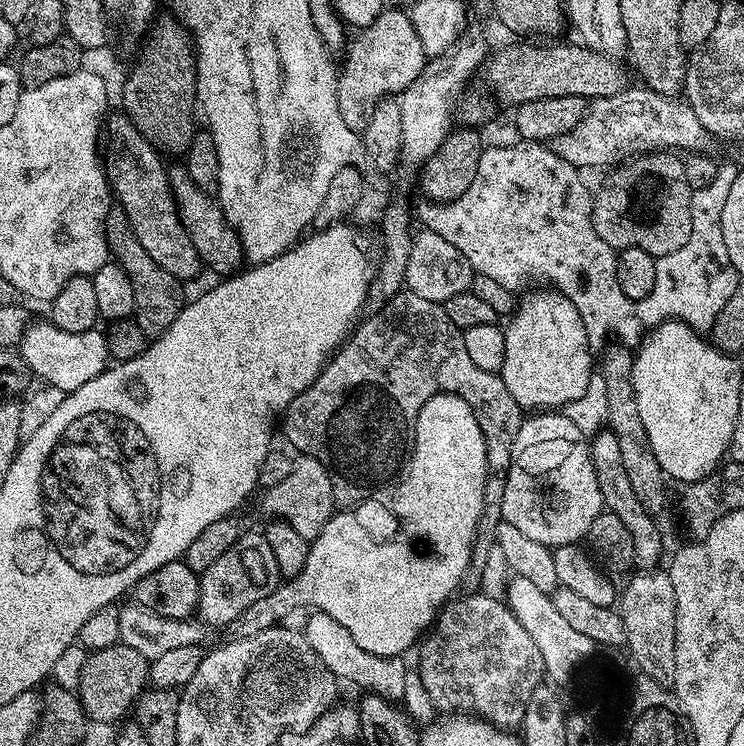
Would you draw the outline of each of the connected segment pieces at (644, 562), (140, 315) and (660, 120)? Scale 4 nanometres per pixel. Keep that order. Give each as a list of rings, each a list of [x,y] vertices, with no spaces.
[[[601,430],[591,437],[592,465],[594,466],[594,478],[598,478],[598,490],[602,490],[604,507],[607,511],[618,514],[618,519],[624,523],[626,530],[634,537],[634,550],[636,551],[636,568],[640,570],[652,570],[657,567],[660,555],[664,552],[664,540],[660,537],[660,528],[657,517],[651,516],[638,502],[634,494],[630,477],[626,469],[622,467],[622,453],[618,447],[618,438],[614,438],[611,430]]]
[[[113,206],[108,210],[106,220],[106,232],[108,234],[108,251],[111,259],[126,270],[130,278],[130,286],[134,286],[134,302],[136,303],[136,325],[144,331],[145,336],[155,338],[161,336],[165,330],[178,318],[178,314],[184,309],[186,297],[182,289],[181,281],[174,278],[146,254],[142,242],[134,238],[134,234],[128,231],[128,219],[119,206]]]
[[[629,86],[612,97],[593,99],[585,107],[582,122],[578,122],[574,130],[551,141],[551,149],[579,170],[607,169],[623,161],[629,154],[636,154],[641,150],[689,148],[686,150],[692,154],[709,151],[707,148],[714,144],[714,138],[706,130],[706,126],[698,122],[698,114],[694,114],[688,103],[680,98],[658,94],[647,86],[639,87]]]

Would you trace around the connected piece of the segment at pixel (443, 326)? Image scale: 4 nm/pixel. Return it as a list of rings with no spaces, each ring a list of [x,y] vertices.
[[[401,290],[379,310],[381,312],[374,313],[369,320],[364,318],[357,323],[348,339],[324,365],[314,383],[289,402],[282,413],[282,434],[290,438],[294,446],[298,446],[301,457],[312,457],[322,462],[332,483],[332,496],[348,500],[348,492],[352,492],[348,484],[363,484],[372,490],[376,488],[375,484],[397,475],[398,469],[409,455],[418,414],[422,406],[430,402],[430,398],[440,392],[452,392],[455,396],[461,396],[470,410],[474,410],[478,426],[482,426],[482,438],[486,438],[488,471],[491,473],[484,487],[484,513],[480,515],[476,541],[472,543],[472,557],[467,574],[469,581],[479,581],[482,570],[486,570],[486,558],[490,558],[496,547],[496,527],[502,522],[500,507],[504,493],[504,475],[510,466],[514,438],[518,438],[518,430],[525,421],[521,406],[514,402],[500,375],[480,369],[470,359],[464,333],[458,326],[454,326],[454,322],[450,322],[450,318],[446,318],[444,305],[426,302],[426,298],[418,298],[418,294]]]

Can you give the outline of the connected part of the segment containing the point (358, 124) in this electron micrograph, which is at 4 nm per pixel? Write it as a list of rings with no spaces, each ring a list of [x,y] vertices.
[[[382,11],[378,14],[378,18],[374,18],[374,22],[370,22],[370,26],[363,29],[357,36],[360,37],[352,45],[351,43],[347,45],[348,57],[344,60],[344,69],[342,66],[338,72],[336,97],[338,98],[338,111],[342,113],[346,126],[350,126],[350,130],[361,134],[366,130],[376,104],[380,100],[392,98],[404,92],[410,86],[410,82],[422,72],[426,57],[422,50],[422,42],[412,25],[411,15],[407,11]]]

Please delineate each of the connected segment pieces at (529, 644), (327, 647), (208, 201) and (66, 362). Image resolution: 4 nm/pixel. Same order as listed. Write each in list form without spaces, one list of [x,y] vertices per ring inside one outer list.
[[[480,590],[473,596],[459,596],[440,609],[426,639],[419,645],[420,684],[440,714],[471,714],[501,730],[519,729],[530,698],[537,695],[536,687],[546,680],[542,653],[503,599],[486,596]]]
[[[313,611],[312,616],[302,625],[302,631],[306,642],[310,642],[310,650],[322,658],[324,665],[334,673],[341,681],[356,680],[360,690],[367,690],[377,696],[384,696],[393,702],[403,701],[404,696],[404,660],[400,658],[385,658],[364,652],[360,646],[350,638],[350,634],[344,626],[338,626],[334,618],[330,618],[325,612]]]
[[[177,166],[176,169],[172,168],[169,171],[168,182],[172,185],[172,196],[176,199],[180,221],[182,226],[186,226],[186,234],[190,234],[190,242],[194,242],[194,248],[198,250],[201,265],[208,267],[209,264],[220,278],[233,275],[242,264],[240,239],[226,222],[219,199],[194,186],[194,182],[188,177],[188,169],[183,166]]]
[[[50,322],[35,324],[25,328],[24,337],[18,345],[18,355],[28,363],[29,373],[33,377],[41,376],[47,387],[67,394],[86,386],[90,378],[98,378],[98,374],[109,367],[108,338],[99,327],[70,334],[68,330],[58,330],[58,326]]]

